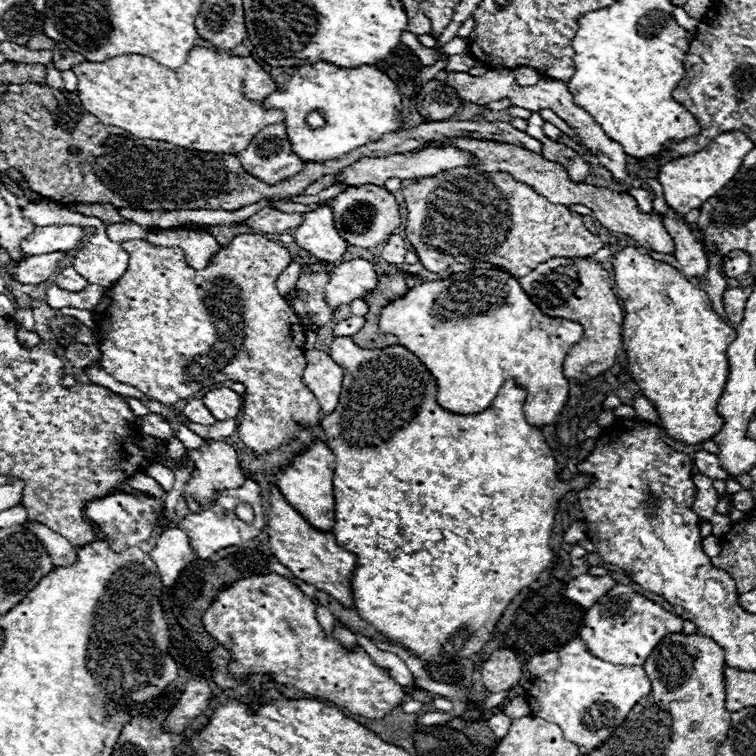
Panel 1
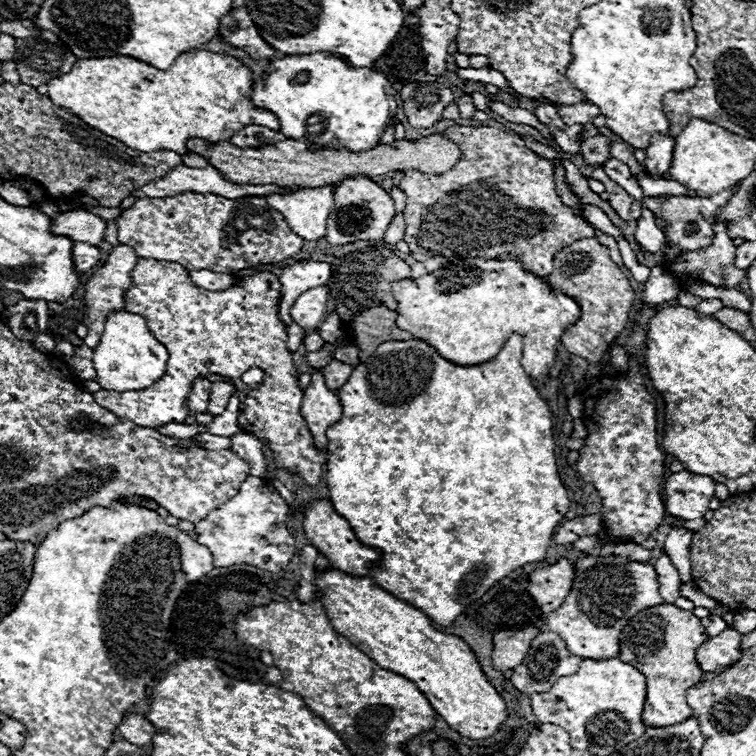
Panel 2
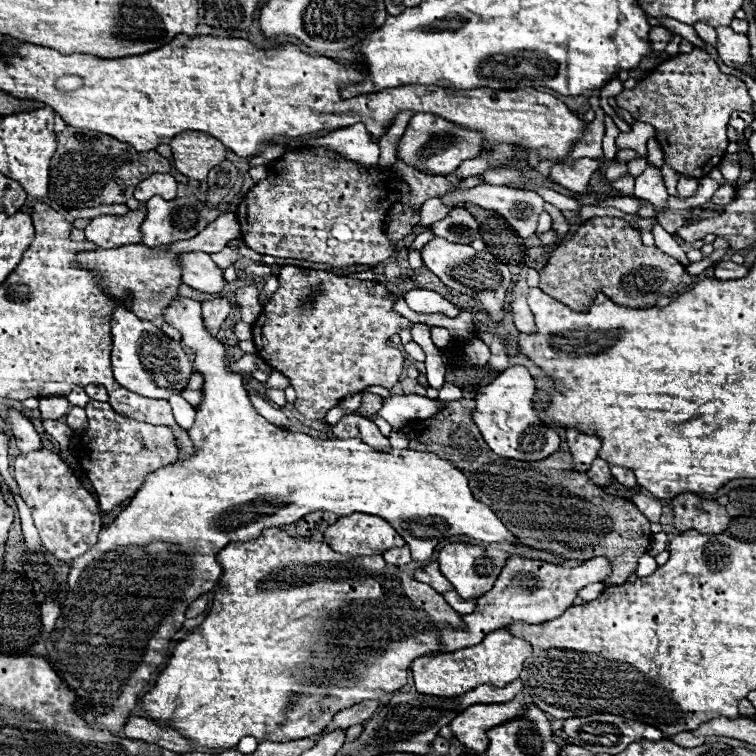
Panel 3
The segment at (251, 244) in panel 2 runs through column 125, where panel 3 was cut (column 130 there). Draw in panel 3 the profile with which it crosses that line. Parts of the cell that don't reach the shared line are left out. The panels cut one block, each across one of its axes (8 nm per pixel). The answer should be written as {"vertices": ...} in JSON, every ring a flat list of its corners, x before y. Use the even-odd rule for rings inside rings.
{"vertices":[[140,204,138,212,128,212,126,216,96,216,84,228,86,240,94,242,98,248,120,248,136,244,142,240,140,224,146,218,146,206]]}

